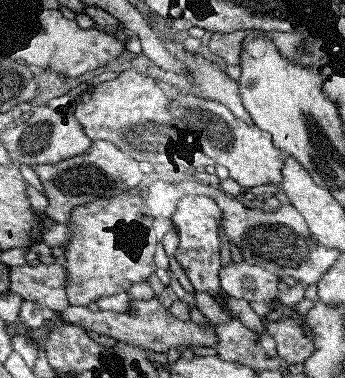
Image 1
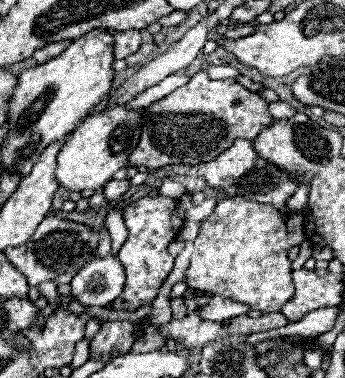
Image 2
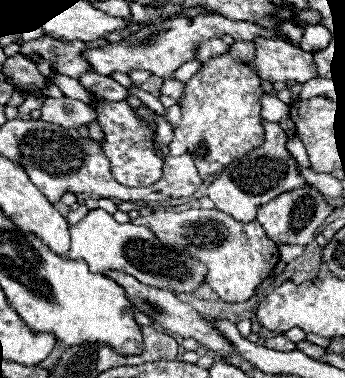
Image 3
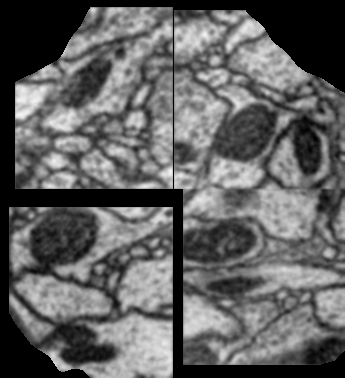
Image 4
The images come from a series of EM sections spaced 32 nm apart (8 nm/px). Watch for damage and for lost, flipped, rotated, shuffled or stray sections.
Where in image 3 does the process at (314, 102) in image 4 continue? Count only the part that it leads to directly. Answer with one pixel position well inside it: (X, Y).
(331, 187)

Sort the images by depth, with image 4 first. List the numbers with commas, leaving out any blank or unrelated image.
4, 3, 1, 2

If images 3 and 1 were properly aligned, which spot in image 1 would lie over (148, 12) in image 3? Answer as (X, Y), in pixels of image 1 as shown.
(154, 366)

